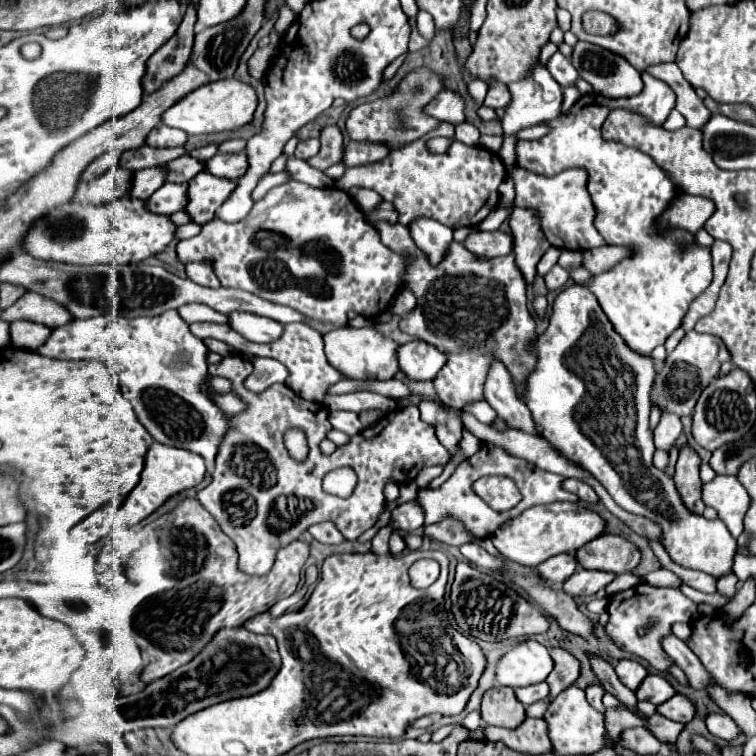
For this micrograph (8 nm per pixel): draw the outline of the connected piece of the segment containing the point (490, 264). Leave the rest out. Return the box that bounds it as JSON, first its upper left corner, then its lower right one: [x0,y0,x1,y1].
[377,222,537,410]

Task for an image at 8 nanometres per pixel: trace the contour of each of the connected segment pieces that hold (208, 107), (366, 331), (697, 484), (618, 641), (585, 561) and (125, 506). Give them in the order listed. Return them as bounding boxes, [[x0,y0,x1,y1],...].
[[161,78,257,136],[323,328,397,380],[675,446,703,516],[605,582,697,674],[575,534,639,574],[115,442,205,526]]

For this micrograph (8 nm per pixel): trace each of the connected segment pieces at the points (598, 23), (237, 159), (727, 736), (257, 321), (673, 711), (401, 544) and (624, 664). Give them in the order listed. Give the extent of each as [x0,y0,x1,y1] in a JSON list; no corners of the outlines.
[[583,10,619,36],[205,154,247,180],[705,714,739,740],[229,312,283,344],[657,694,695,722],[389,531,407,556],[615,660,647,690]]

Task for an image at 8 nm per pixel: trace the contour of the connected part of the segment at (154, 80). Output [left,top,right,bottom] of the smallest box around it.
[141,4,197,94]

